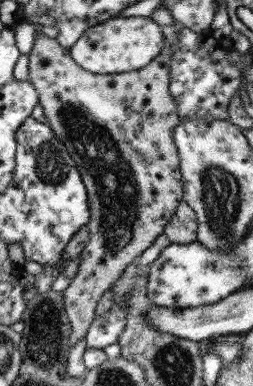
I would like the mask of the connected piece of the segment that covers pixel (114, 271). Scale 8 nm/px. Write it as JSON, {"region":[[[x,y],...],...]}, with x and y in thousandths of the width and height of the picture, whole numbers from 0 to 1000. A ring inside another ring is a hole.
{"region":[[[688,52],[676,67],[640,67],[640,91],[648,91],[648,119],[632,130],[632,140],[617,150],[601,150],[577,171],[545,176],[545,181],[522,181],[510,187],[466,189],[466,192],[364,192],[340,187],[328,176],[316,176],[277,148],[277,132],[221,101],[213,101],[213,88],[186,78],[166,78],[150,85],[150,96],[130,98],[130,117],[115,132],[111,142],[111,207],[142,241],[150,241],[150,269],[166,277],[170,295],[182,306],[182,324],[209,337],[206,345],[237,360],[237,373],[253,376],[253,383],[269,391],[269,402],[292,425],[300,427],[300,440],[316,448],[316,464],[332,474],[332,487],[344,503],[344,531],[352,541],[352,570],[340,575],[348,591],[348,627],[332,637],[324,653],[308,663],[316,679],[308,679],[308,697],[292,723],[277,731],[277,738],[249,754],[245,788],[253,790],[253,811],[261,811],[261,824],[281,845],[281,863],[269,868],[269,899],[292,899],[316,881],[332,876],[356,834],[364,834],[375,821],[372,801],[379,785],[403,764],[415,762],[431,741],[443,738],[486,705],[490,692],[506,689],[514,676],[542,671],[569,648],[581,648],[605,624],[628,611],[632,604],[648,598],[648,585],[672,573],[680,554],[696,547],[711,518],[723,518],[723,492],[719,492],[719,464],[708,443],[696,376],[680,365],[680,337],[700,326],[708,311],[700,298],[700,282],[680,249],[664,238],[668,197],[672,197],[672,137],[680,137],[680,111],[704,101],[704,85],[711,85],[711,70],[719,70],[696,52]]]}

